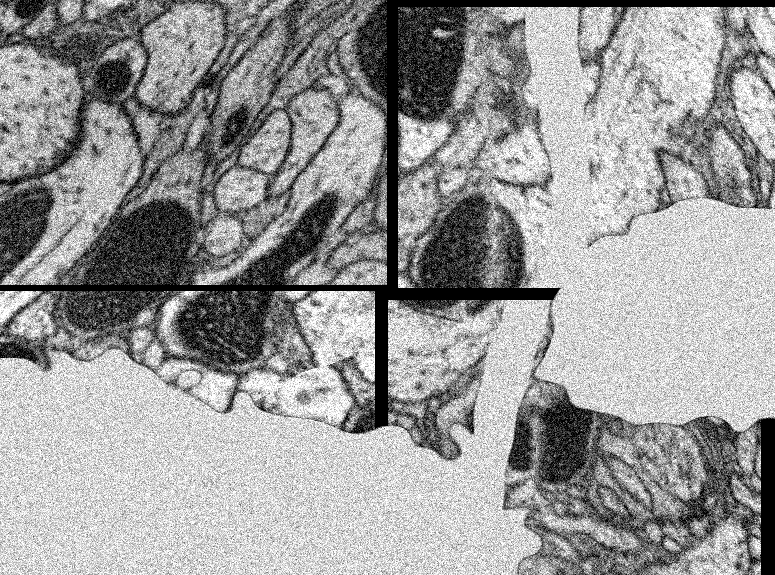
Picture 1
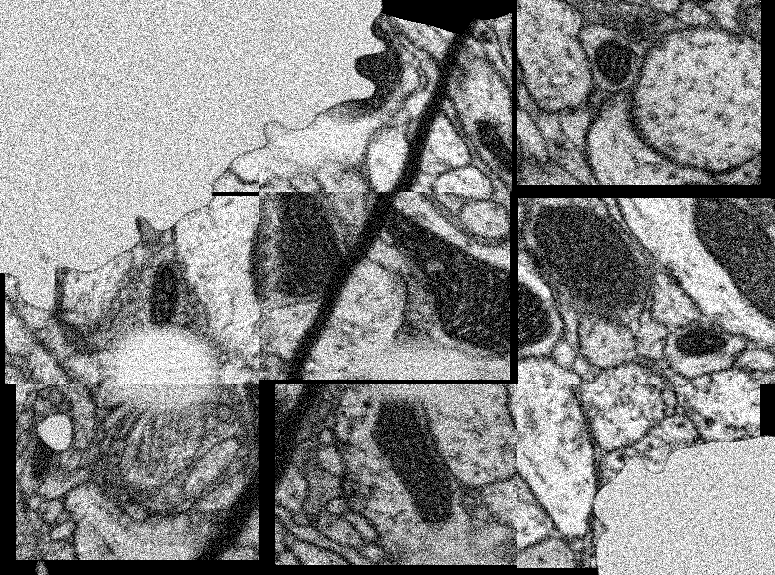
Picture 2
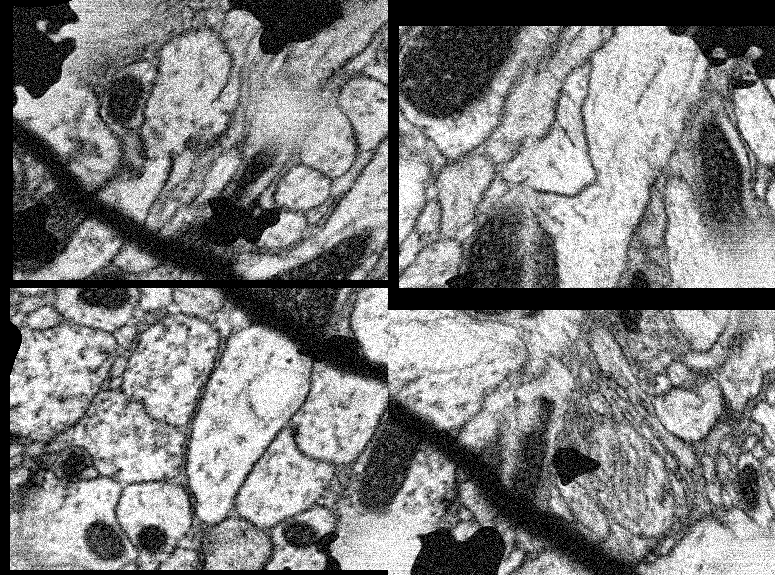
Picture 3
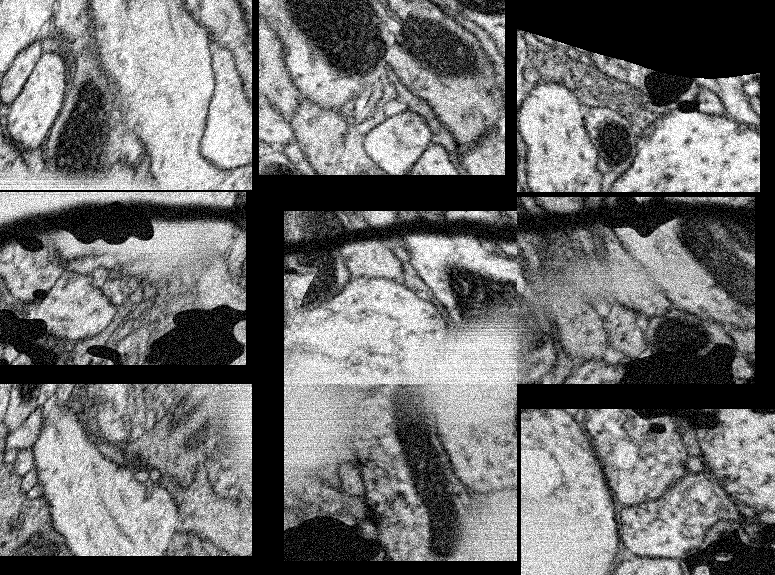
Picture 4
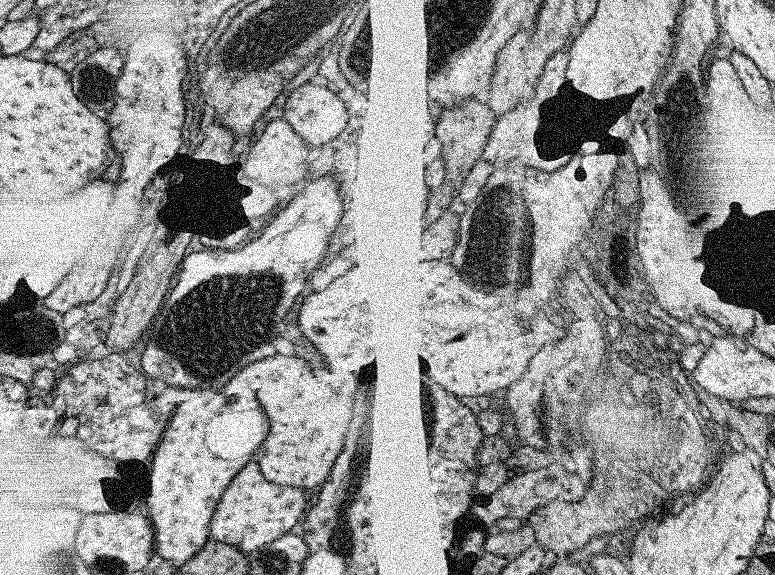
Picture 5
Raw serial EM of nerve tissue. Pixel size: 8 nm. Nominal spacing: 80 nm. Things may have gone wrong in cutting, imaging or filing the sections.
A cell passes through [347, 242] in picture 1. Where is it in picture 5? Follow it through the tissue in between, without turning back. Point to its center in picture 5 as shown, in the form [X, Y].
[440, 239]

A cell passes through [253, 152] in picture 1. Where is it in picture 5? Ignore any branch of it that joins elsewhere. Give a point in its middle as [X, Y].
[276, 159]

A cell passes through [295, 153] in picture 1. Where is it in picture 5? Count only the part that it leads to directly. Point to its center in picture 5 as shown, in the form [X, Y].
[317, 115]

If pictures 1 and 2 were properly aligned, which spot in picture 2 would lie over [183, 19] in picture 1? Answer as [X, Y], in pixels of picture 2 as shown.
[540, 0]

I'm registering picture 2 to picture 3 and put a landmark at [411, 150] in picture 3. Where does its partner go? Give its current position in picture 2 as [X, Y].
[392, 146]

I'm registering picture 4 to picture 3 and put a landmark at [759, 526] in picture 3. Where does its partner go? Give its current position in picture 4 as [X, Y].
[12, 437]

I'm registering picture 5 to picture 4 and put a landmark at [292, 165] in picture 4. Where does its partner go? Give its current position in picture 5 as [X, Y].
[486, 182]

